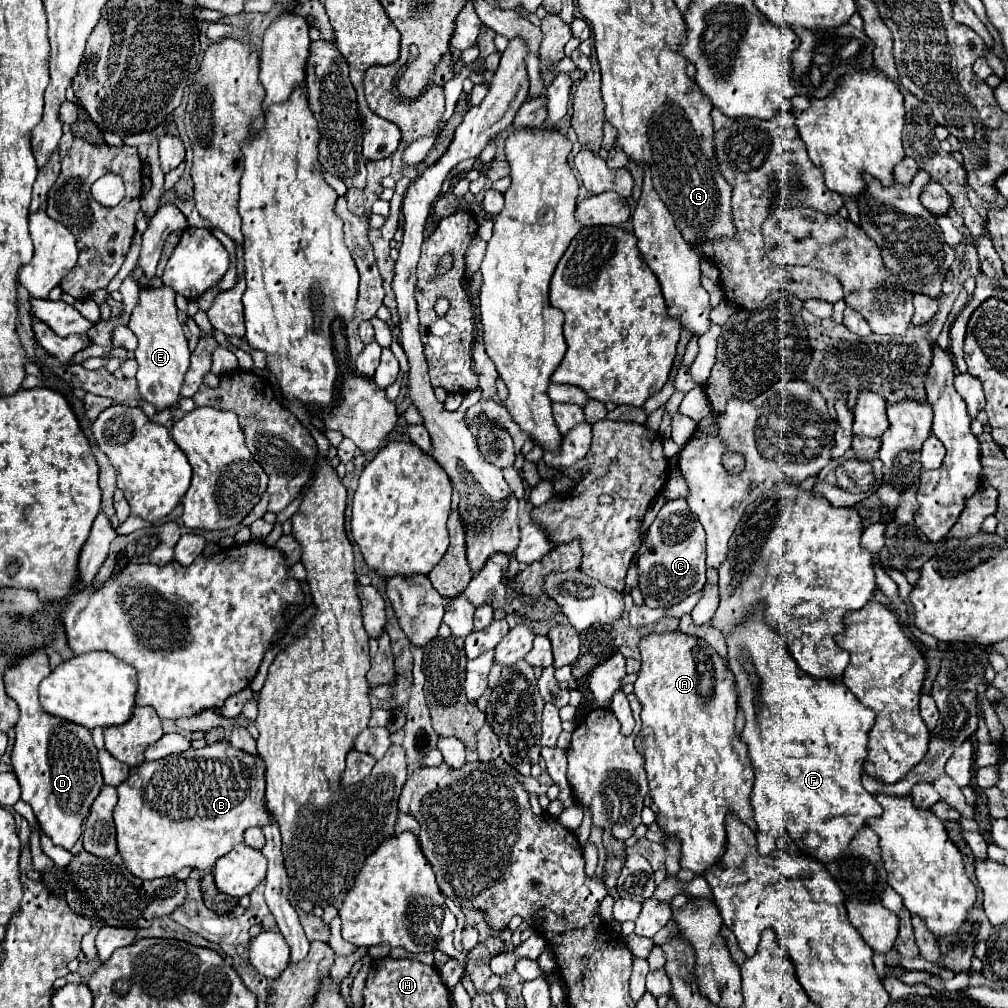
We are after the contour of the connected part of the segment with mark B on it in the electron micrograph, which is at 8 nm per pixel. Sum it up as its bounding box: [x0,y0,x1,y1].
[113,741,269,879]

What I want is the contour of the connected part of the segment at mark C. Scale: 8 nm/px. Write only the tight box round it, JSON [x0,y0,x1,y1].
[639,497,705,609]

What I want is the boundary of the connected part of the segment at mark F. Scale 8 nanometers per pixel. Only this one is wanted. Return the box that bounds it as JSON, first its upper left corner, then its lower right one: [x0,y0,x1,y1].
[725,613,883,865]

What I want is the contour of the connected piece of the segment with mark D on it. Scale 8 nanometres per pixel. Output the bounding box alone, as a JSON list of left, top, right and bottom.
[5,651,103,849]

